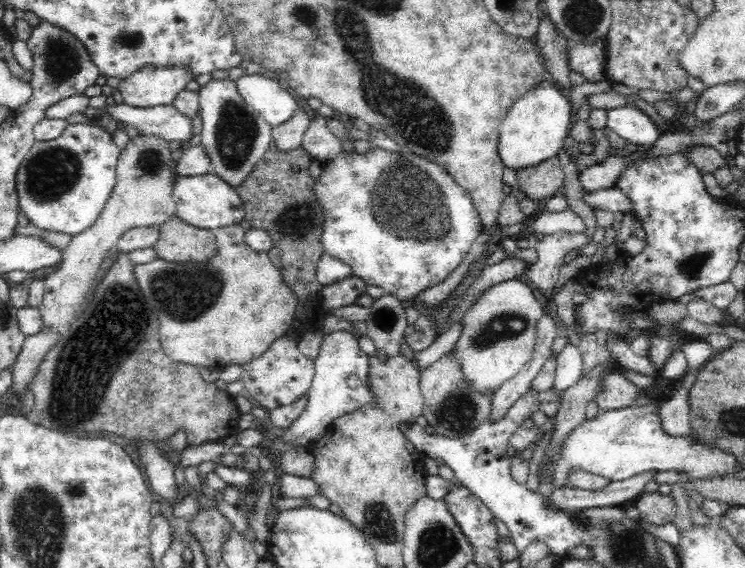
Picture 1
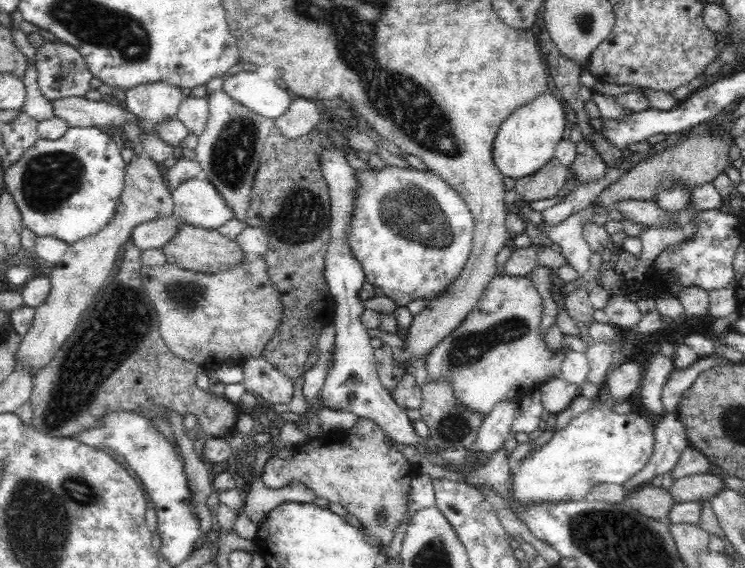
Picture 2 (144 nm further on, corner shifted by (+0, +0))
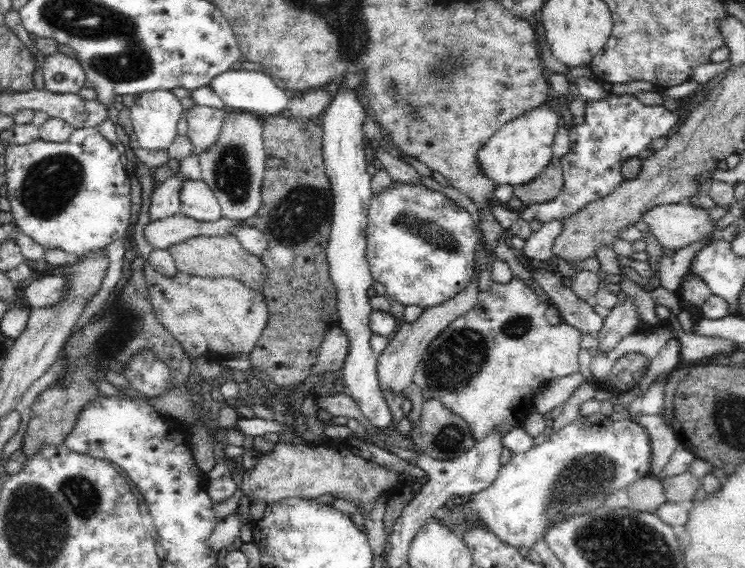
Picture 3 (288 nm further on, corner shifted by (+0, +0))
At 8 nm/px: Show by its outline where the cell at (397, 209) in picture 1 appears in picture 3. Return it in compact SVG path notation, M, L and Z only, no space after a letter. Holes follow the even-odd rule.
M394 182L392 188L388 188L380 198L374 198L368 210L368 230L366 230L366 258L372 270L374 280L378 280L380 284L386 286L386 296L392 300L402 302L404 306L422 306L426 308L436 308L444 302L448 302L450 298L454 298L458 292L462 292L464 288L468 288L468 284L472 284L472 276L476 274L476 244L478 244L480 236L476 232L476 224L472 222L472 216L466 210L454 208L446 204L446 198L440 192L432 192L426 188L416 188L416 186L406 186L404 182Z

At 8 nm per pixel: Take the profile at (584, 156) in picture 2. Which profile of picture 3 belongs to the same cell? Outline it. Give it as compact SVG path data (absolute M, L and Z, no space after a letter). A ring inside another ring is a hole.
M610 94L604 100L586 102L584 122L570 128L570 152L560 156L562 172L564 172L564 190L550 202L524 206L522 220L532 222L538 220L542 224L566 220L576 216L586 204L606 198L616 192L620 184L624 184L622 164L630 158L638 158L638 154L648 148L656 138L668 136L670 128L678 124L680 110L668 112L664 106L648 106L636 100L634 94Z

